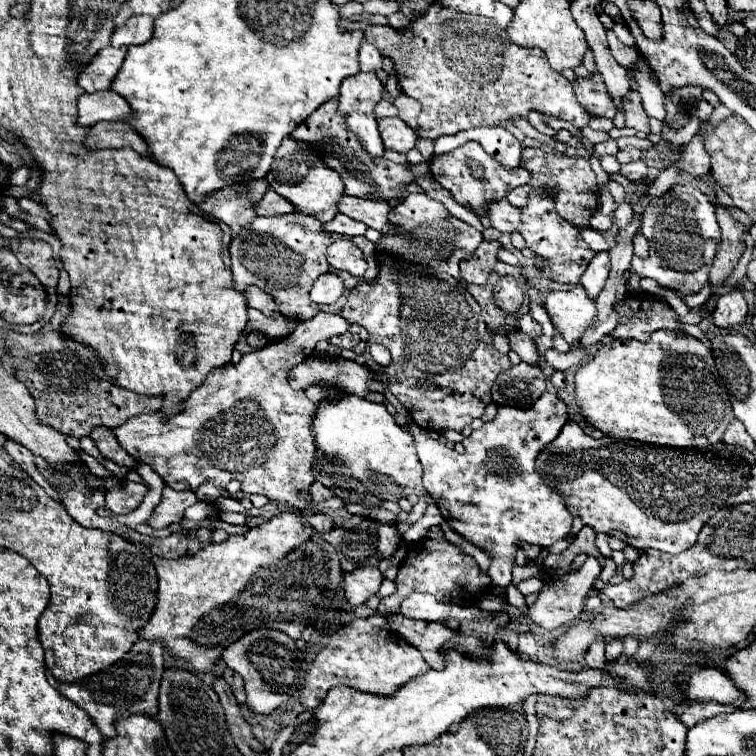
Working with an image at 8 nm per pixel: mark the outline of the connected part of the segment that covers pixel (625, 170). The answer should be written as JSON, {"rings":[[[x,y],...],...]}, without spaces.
{"rings":[[[632,161],[632,163],[620,167],[620,175],[624,175],[630,181],[636,181],[636,183],[646,177],[646,171],[648,171],[648,167],[644,161]]]}

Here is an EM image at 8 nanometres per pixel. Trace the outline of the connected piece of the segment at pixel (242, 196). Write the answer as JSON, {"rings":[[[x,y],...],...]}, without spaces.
{"rings":[[[264,179],[234,183],[216,193],[214,197],[206,199],[200,209],[208,217],[226,223],[232,233],[240,233],[252,221],[252,217],[256,217],[254,203],[258,203],[262,195],[270,189],[266,183],[268,181]]]}

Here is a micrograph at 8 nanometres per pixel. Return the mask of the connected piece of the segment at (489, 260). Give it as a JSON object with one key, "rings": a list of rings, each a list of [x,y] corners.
{"rings":[[[482,241],[480,249],[476,251],[476,255],[468,261],[462,261],[462,279],[466,283],[484,283],[488,279],[488,275],[492,273],[494,265],[496,265],[496,253],[498,253],[500,243],[496,241]]]}

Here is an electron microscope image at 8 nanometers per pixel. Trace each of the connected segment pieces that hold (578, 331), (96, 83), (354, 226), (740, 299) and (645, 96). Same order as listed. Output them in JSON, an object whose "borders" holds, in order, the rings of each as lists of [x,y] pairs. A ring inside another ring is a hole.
{"borders":[[[[580,285],[566,291],[550,291],[544,297],[544,309],[568,343],[578,343],[586,327],[596,319],[596,305],[586,297]],[[560,299],[568,301],[560,303]]],[[[112,45],[104,47],[102,51],[98,51],[98,55],[78,75],[78,85],[86,93],[96,93],[96,91],[108,89],[112,79],[118,73],[124,57],[126,57],[124,49],[114,49]]],[[[338,213],[330,223],[324,225],[324,231],[332,231],[332,233],[338,233],[338,235],[346,235],[346,237],[356,237],[356,235],[364,235],[368,227],[360,221],[354,221],[350,219],[348,215],[342,215]]],[[[732,289],[730,293],[722,295],[716,303],[716,309],[712,313],[714,325],[720,329],[730,329],[736,325],[742,325],[748,315],[748,305],[744,301],[744,295],[740,289]]],[[[638,59],[634,63],[634,71],[636,71],[636,81],[638,81],[638,93],[642,97],[642,105],[644,105],[646,113],[650,117],[664,121],[666,111],[662,105],[662,91],[656,85],[656,81],[652,79],[652,71],[648,69],[648,63],[644,63],[644,59]]]]}

